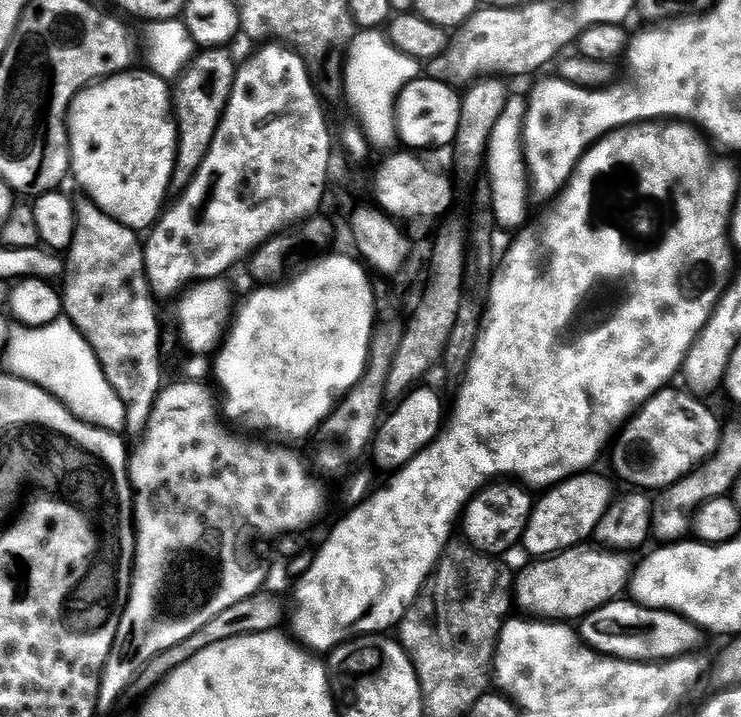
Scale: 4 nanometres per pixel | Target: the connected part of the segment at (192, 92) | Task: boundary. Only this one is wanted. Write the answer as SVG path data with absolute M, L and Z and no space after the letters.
M210 48L201 51L175 81L176 161L172 171L172 181L168 187L169 193L185 192L190 182L194 182L198 170L202 170L202 162L206 162L206 154L210 154L214 134L218 134L218 126L228 109L230 94L236 81L237 67L237 61L232 61L228 50Z

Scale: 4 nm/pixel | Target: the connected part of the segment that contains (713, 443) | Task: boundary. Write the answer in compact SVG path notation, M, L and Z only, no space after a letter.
M676 386L663 388L655 392L645 404L641 404L638 411L619 429L612 448L612 468L625 480L632 484L633 489L663 490L672 487L689 472L701 467L704 461L716 451L718 441L722 435L722 424L716 421L716 416L707 408L703 399L697 398L687 390L679 392Z

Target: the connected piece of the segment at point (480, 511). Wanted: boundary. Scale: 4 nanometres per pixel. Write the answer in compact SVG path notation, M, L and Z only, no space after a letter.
M492 482L482 487L462 513L464 536L472 543L471 547L493 558L503 557L503 552L510 551L515 544L517 547L524 539L524 531L532 516L534 496L531 494L527 487L516 482Z

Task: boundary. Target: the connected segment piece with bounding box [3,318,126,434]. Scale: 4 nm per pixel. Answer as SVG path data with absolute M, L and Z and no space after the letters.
M66 318L55 320L45 328L13 327L3 351L3 367L11 375L37 384L62 401L85 424L117 434L125 431L126 410L122 398L118 398L114 386L106 382L96 351Z

